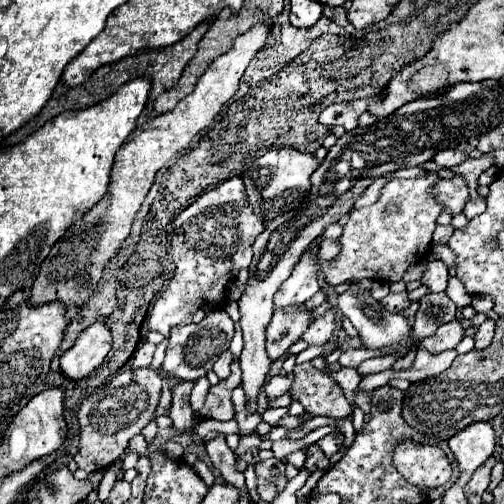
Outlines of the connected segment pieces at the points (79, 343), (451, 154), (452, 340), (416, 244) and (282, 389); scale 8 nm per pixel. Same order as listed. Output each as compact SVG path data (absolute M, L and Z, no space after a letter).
M105 318L81 332L75 344L61 354L61 374L69 380L81 380L103 364L111 350L111 332L107 332Z
M447 148L443 152L437 152L435 158L433 158L433 162L441 168L453 168L453 166L461 164L463 160L467 160L467 154L459 148Z
M455 318L447 324L443 324L439 328L439 332L435 332L435 338L429 336L429 338L423 338L423 348L429 350L431 354L439 354L439 352L445 352L445 350L451 350L455 348L465 336L465 330L461 326L461 322Z
M433 172L415 180L393 178L385 184L379 202L351 210L349 222L343 226L343 234L339 238L339 256L321 266L325 282L331 286L359 278L397 282L409 266L421 262L431 248L431 236L437 226L435 220L441 214L439 202L429 194L429 188L437 178L439 176Z
M273 376L269 380L265 392L267 392L269 398L279 398L279 396L287 394L289 388L291 388L291 378L287 378L287 376Z

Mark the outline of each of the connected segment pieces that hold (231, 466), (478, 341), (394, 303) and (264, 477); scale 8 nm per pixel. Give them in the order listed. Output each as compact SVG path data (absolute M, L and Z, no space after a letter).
M219 434L217 438L209 440L205 444L205 448L207 448L207 454L209 454L213 466L221 472L221 476L225 478L225 482L231 484L231 486L235 486L235 488L239 488L239 490L247 490L243 474L235 470L235 460L237 458L235 458L233 450L225 444L225 434Z
M485 320L475 332L475 348L487 348L493 340L493 334L495 334L495 322Z
M401 292L401 294L387 294L383 300L381 300L381 306L389 312L403 312L407 306L409 306L409 300L407 300L407 292Z
M269 458L263 460L259 464L255 464L255 472L257 472L257 488L259 494L265 502L273 502L287 486L287 478L285 478L285 464Z

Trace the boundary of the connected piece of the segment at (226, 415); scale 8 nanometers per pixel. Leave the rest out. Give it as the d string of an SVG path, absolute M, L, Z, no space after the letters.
M233 362L229 378L221 380L217 386L209 388L205 408L199 412L199 416L201 418L213 418L213 420L231 420L235 416L231 392L239 384L241 384L241 366L237 362Z

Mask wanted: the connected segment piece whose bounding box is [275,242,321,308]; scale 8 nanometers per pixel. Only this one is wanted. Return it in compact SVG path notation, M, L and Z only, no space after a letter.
M315 242L293 268L293 274L281 284L279 292L275 294L275 308L283 308L289 304L303 304L315 292L319 292L319 264L315 260L319 242Z

